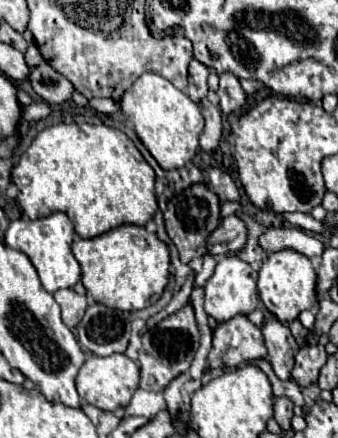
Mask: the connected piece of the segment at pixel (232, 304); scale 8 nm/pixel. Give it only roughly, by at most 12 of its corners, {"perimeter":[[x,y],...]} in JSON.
{"perimeter":[[237,256],[205,282],[205,312],[217,322],[259,304],[257,272]]}

